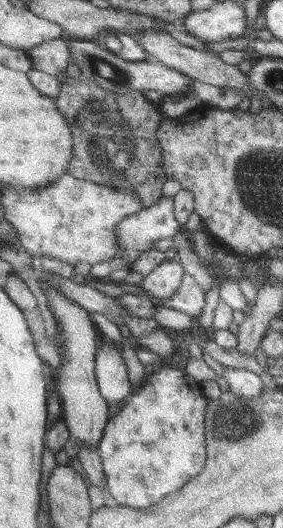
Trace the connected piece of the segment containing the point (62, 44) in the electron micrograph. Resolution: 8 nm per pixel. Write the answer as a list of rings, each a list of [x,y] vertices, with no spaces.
[[[64,36],[42,43],[30,49],[27,56],[31,59],[35,70],[53,75],[63,73],[72,57],[71,50],[69,50],[69,38]]]

